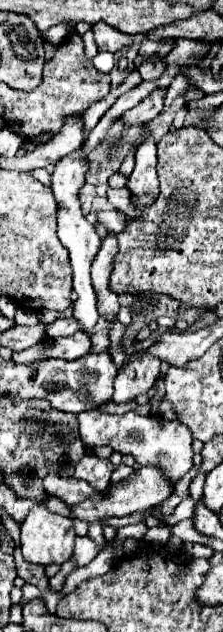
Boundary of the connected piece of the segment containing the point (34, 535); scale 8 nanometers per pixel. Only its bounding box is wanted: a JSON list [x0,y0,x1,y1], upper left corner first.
[22,505,74,565]

